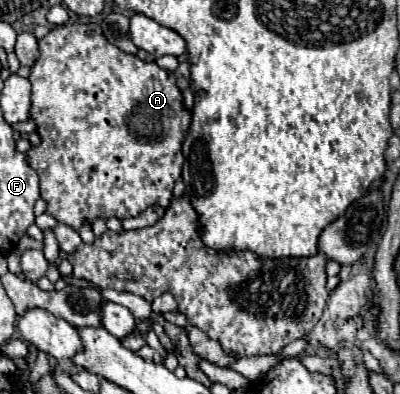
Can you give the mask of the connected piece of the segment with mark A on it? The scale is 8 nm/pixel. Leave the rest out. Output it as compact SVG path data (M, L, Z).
M94 22L92 24L64 24L64 26L58 26L58 28L52 28L42 40L38 40L38 48L40 48L40 58L30 68L28 80L32 84L30 116L36 124L40 144L30 146L30 150L26 152L26 158L28 158L28 164L32 162L32 168L36 170L38 178L40 178L40 196L48 204L46 214L54 216L60 224L66 224L74 230L80 230L84 222L92 224L96 218L108 220L108 218L116 216L118 220L124 220L124 218L138 216L140 212L144 212L150 206L168 208L168 204L172 200L172 188L174 188L176 180L180 178L180 170L182 170L182 164L184 164L182 142L184 142L184 136L188 134L188 128L190 128L190 122L192 122L192 114L184 106L182 92L176 84L174 72L168 72L168 70L160 68L156 62L142 62L138 56L122 52L120 48L116 48L114 44L110 44L104 38L102 28Z

